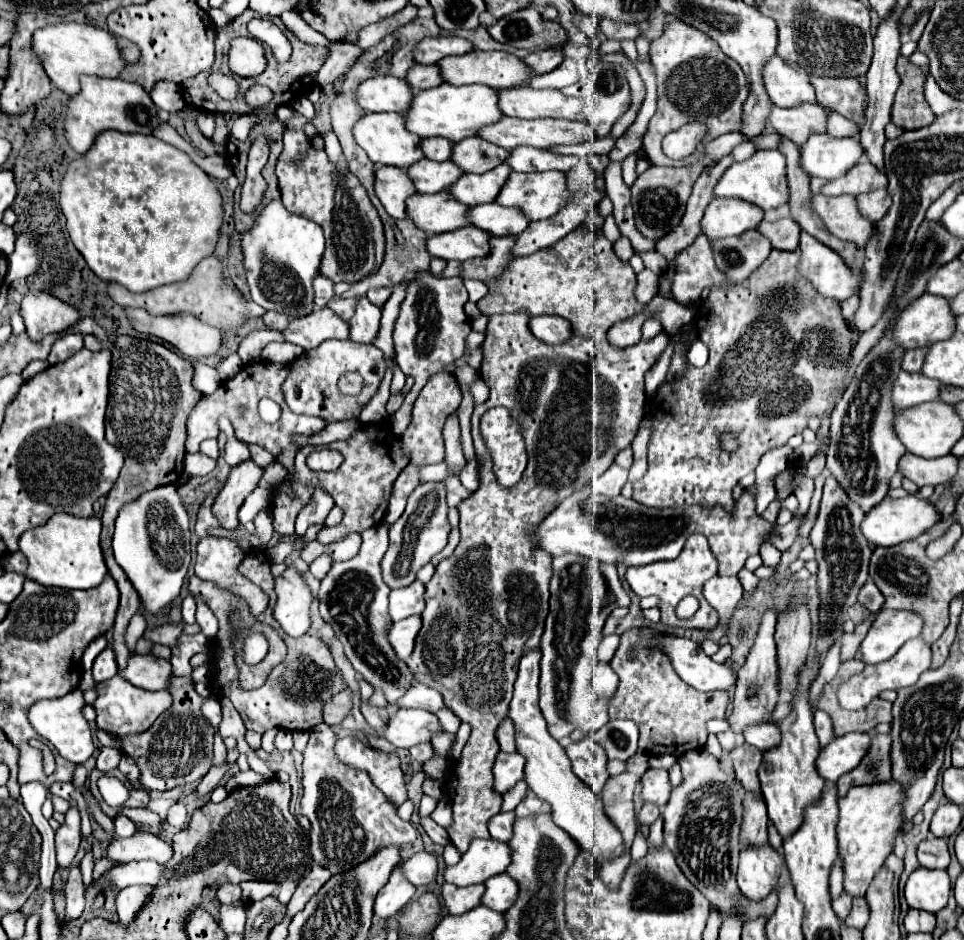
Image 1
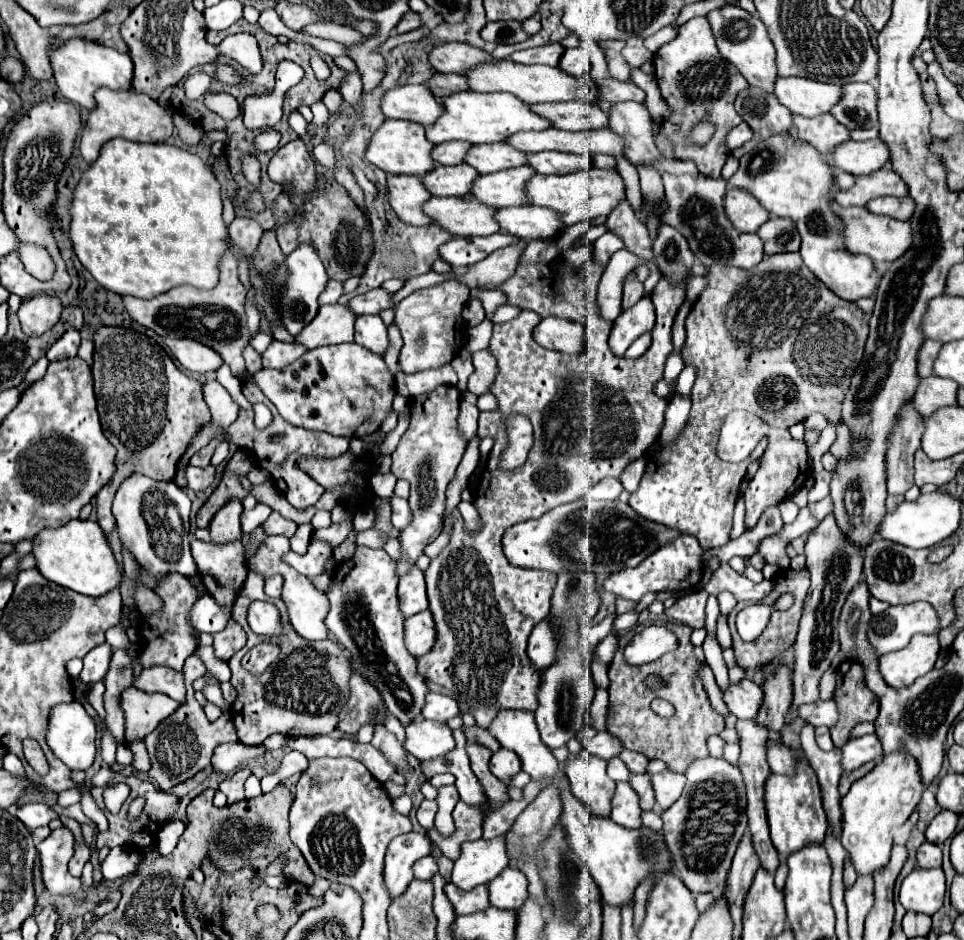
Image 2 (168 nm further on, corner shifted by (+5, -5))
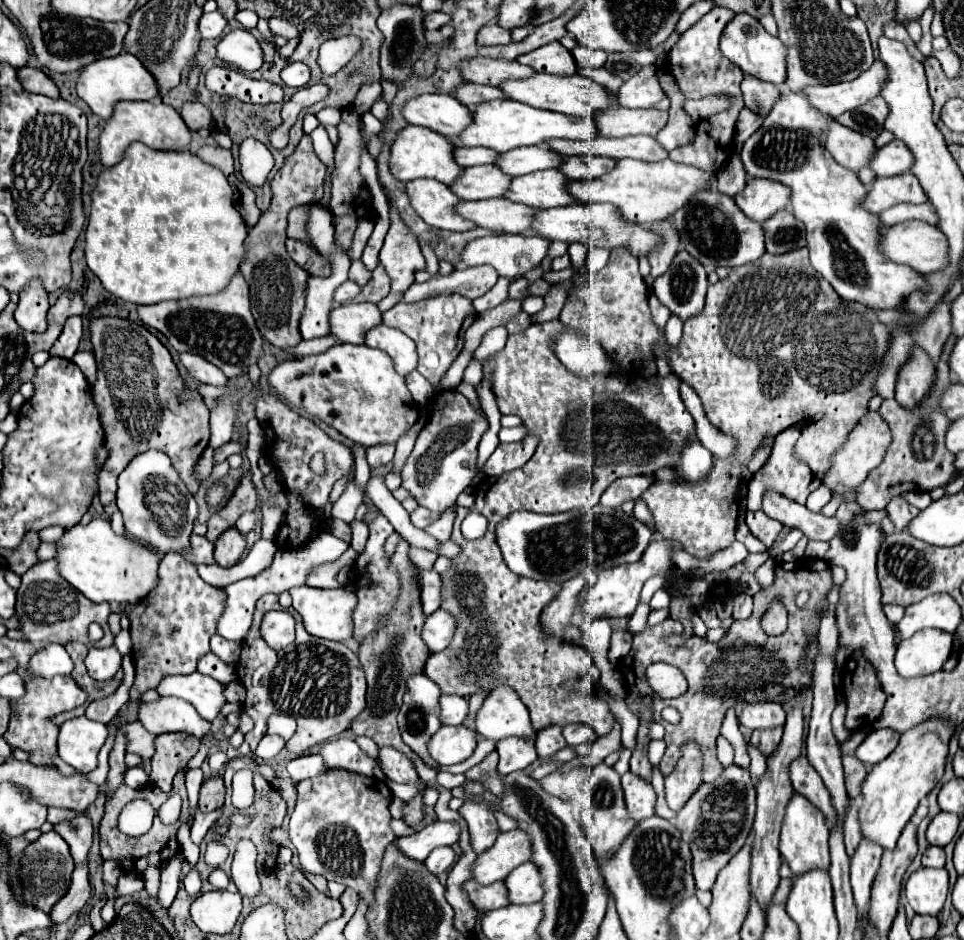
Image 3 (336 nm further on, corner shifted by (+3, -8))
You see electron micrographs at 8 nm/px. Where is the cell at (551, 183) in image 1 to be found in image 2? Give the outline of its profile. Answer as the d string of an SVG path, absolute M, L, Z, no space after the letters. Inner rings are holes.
M591 168L587 172L573 172L573 174L567 174L567 176L539 176L539 174L535 174L525 184L525 196L529 198L529 202L527 202L529 206L549 208L549 210L559 214L559 220L565 226L573 226L573 224L583 222L583 220L595 220L601 214L611 214L611 210L619 204L619 200L625 198L625 186L623 186L623 180L621 180L621 176L617 172Z

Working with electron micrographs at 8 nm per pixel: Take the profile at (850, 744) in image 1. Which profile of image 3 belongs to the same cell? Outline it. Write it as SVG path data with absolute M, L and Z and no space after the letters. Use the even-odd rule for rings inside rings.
M875 729L865 737L865 741L857 747L855 757L861 759L863 763L875 765L889 757L889 753L897 747L899 743L899 733L895 729Z

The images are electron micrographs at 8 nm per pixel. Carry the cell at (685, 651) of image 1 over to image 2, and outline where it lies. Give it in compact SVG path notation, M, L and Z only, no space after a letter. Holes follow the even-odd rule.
M743 678L737 684L729 684L723 692L723 700L731 714L737 718L755 718L759 704L763 700L763 690L759 684Z

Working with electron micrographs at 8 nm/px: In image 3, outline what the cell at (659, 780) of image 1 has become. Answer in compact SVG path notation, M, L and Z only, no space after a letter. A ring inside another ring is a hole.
M687 741L681 745L681 759L677 761L671 775L665 777L665 795L667 803L673 811L679 811L685 801L697 791L703 783L701 769L703 767L703 753L695 741Z

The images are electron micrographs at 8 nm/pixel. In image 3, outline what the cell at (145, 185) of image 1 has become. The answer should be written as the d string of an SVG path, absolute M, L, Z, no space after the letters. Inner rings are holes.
M133 143L127 151L121 163L117 163L111 169L105 169L99 179L97 187L91 197L91 215L89 215L89 225L85 231L85 257L89 269L101 279L103 287L113 293L115 297L135 303L135 305L155 305L161 301L173 301L173 299L187 299L193 295L215 295L221 293L231 277L239 271L241 261L245 259L245 239L247 239L247 225L241 217L241 213L233 205L233 187L229 185L227 177L223 175L221 169L197 159L197 155L189 151L155 151L149 149L143 143Z

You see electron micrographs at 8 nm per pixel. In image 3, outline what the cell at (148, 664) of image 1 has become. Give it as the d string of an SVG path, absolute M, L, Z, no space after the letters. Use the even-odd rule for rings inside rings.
M201 673L171 675L165 677L157 687L159 695L171 695L189 701L201 713L201 717L211 721L221 713L221 707L227 703L223 689L225 685Z

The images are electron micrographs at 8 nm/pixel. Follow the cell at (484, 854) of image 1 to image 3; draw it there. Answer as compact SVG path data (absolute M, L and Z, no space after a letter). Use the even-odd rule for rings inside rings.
M521 829L499 833L495 845L477 857L473 865L473 879L479 883L503 881L515 867L529 861L533 855L531 837Z

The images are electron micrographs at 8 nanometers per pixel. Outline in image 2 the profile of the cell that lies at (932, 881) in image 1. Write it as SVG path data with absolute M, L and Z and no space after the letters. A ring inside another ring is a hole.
M915 868L901 884L901 904L905 910L933 916L945 898L945 874L941 868Z

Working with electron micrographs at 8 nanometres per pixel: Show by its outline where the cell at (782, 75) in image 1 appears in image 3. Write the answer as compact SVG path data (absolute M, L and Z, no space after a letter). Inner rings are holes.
M875 59L873 65L863 71L857 79L849 83L835 83L827 87L807 87L803 93L809 95L809 101L823 113L839 117L845 111L853 111L859 105L875 99L881 93L881 85L885 79L887 69L881 59Z

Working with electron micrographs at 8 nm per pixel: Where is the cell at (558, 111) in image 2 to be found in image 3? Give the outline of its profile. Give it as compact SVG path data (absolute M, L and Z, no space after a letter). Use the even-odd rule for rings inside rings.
M611 107L595 115L597 127L605 137L657 135L667 125L667 111L659 109L627 109Z

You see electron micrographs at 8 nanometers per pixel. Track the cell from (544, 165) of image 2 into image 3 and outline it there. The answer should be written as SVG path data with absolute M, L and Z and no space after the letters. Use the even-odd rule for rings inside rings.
M581 155L581 157L567 157L565 163L559 167L569 179L597 179L609 173L615 167L615 159L599 157L599 155Z

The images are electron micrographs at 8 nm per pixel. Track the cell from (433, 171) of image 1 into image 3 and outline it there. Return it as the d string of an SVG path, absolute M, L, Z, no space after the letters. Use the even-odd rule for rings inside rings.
M477 165L465 169L451 187L461 199L493 199L507 193L511 179L513 177L503 173L497 165Z

